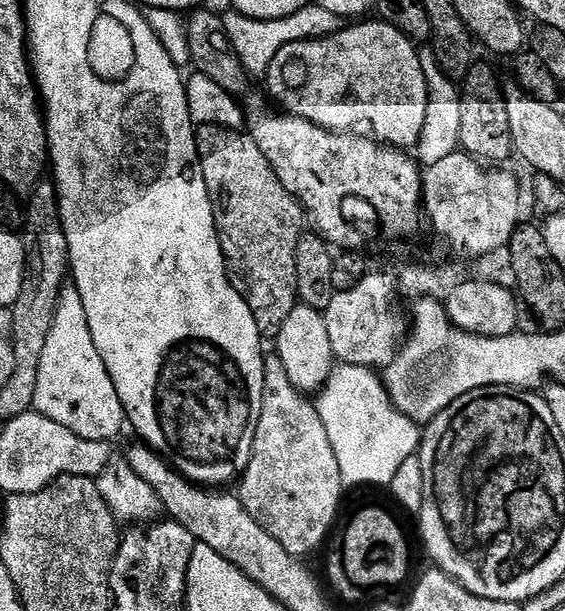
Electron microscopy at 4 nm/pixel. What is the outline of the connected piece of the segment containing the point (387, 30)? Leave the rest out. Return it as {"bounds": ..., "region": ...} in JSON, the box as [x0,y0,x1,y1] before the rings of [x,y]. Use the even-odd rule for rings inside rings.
{"bounds":[267,18,428,149],"region":[[[372,18],[369,24],[362,23],[366,22],[353,23],[353,28],[341,27],[332,36],[281,43],[268,64],[267,95],[276,99],[287,115],[301,116],[332,132],[371,134],[392,148],[415,149],[420,143],[428,105],[428,79],[422,70],[420,52],[413,41],[383,20]]]}

